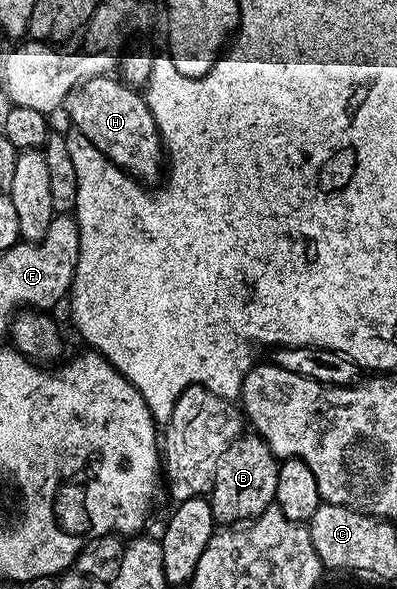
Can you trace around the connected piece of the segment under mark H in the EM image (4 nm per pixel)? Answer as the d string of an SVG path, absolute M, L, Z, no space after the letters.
M115 76L91 78L72 88L63 101L61 110L62 113L67 113L70 125L81 131L89 144L96 146L126 174L138 178L144 184L160 181L165 170L163 139L159 136L159 129L146 97L136 87L127 85Z

